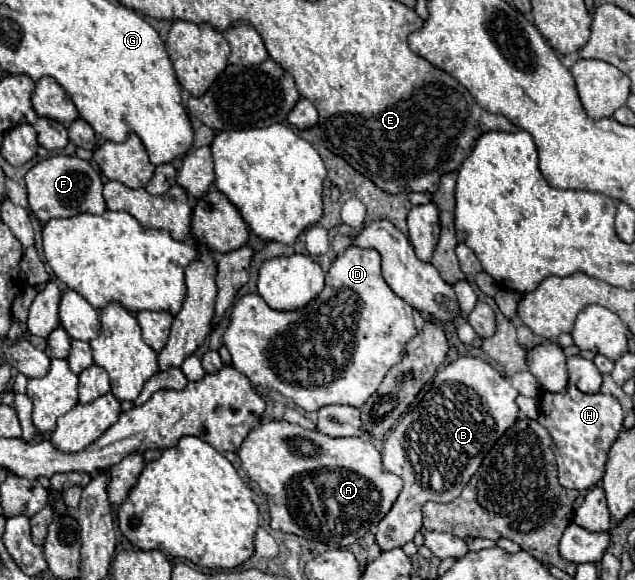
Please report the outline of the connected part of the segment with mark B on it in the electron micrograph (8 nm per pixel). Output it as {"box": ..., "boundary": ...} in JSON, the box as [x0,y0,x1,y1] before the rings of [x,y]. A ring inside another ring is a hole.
{"box":[376,356,518,550],"boundary":[[[464,356],[438,370],[424,398],[384,442],[384,468],[400,476],[404,488],[392,510],[378,524],[376,542],[380,550],[404,546],[414,538],[422,528],[422,506],[428,500],[448,504],[460,496],[494,442],[516,422],[516,396],[518,390],[484,360]]]}

